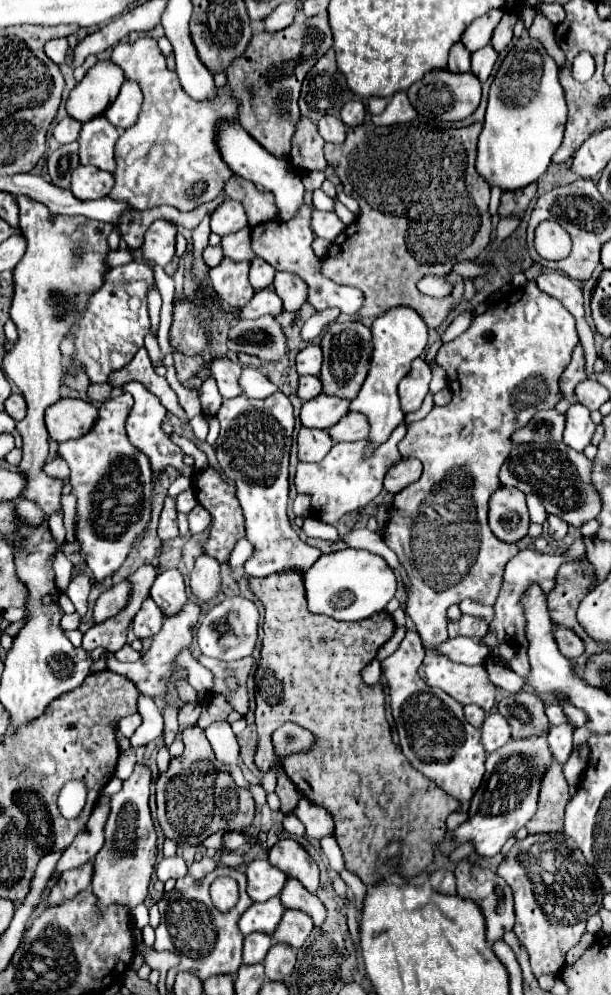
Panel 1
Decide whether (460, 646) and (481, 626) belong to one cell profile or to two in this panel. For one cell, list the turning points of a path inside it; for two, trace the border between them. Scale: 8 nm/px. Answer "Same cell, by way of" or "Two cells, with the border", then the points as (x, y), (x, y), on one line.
Two cells, with the border (448, 638), (467, 636), (481, 640)

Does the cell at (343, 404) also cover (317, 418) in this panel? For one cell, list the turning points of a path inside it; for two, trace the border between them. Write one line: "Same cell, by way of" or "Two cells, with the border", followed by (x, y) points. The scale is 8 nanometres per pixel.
Same cell, by way of (330, 415)

